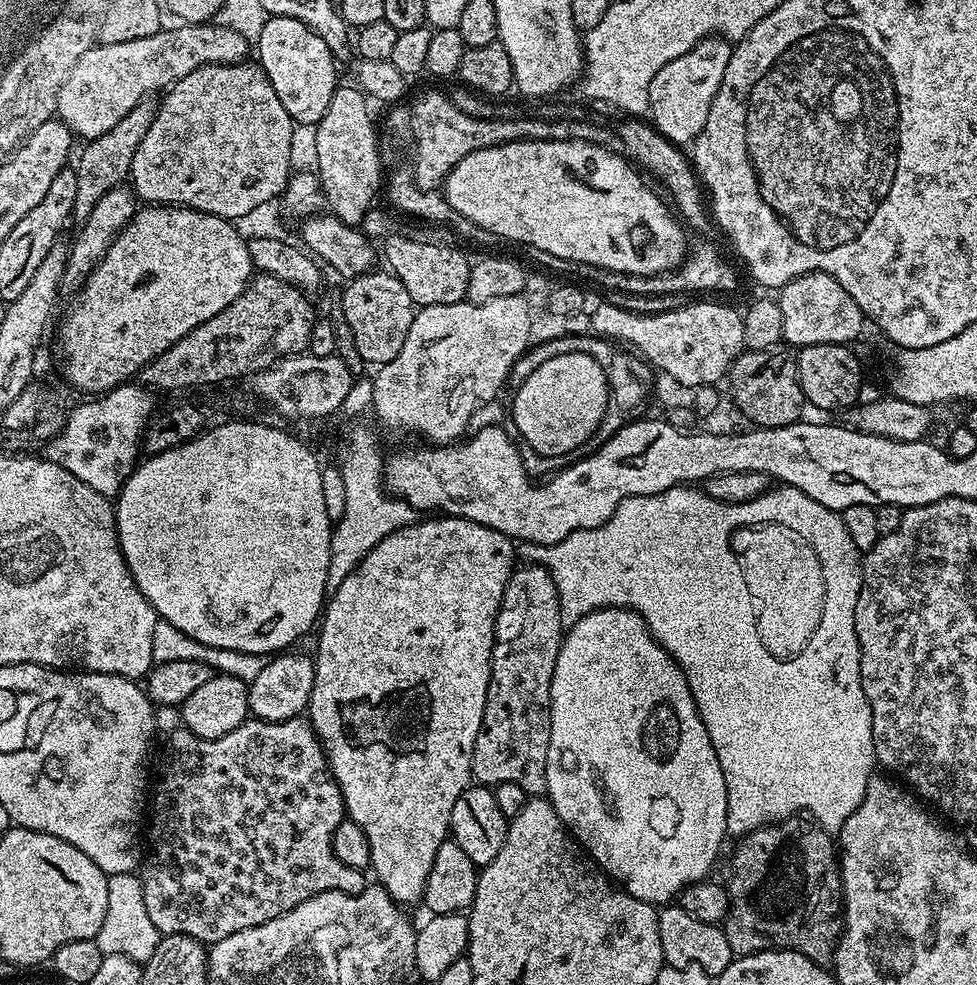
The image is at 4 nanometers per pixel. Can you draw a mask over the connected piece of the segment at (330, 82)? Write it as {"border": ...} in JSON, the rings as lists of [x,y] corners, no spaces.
{"border":[[[269,15],[260,28],[260,57],[258,63],[268,75],[278,102],[286,106],[286,114],[296,124],[320,123],[322,114],[330,107],[338,81],[336,66],[338,60],[332,56],[330,48],[313,28],[307,28],[297,18]]]}

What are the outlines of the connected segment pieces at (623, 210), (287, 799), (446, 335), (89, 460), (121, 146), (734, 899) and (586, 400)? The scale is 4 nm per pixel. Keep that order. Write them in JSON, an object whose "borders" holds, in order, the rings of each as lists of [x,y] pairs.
{"borders":[[[[545,138],[542,140],[515,140],[509,144],[499,144],[486,150],[478,150],[474,154],[466,154],[458,166],[454,166],[442,181],[442,193],[454,208],[464,218],[474,222],[483,230],[500,236],[501,241],[513,240],[516,244],[529,244],[536,252],[545,252],[555,258],[572,260],[576,266],[587,265],[606,270],[625,272],[632,276],[652,276],[677,269],[685,260],[689,251],[689,241],[684,241],[685,229],[675,215],[671,216],[669,205],[662,203],[652,189],[651,183],[623,155],[617,154],[611,148],[604,148],[601,144],[591,144],[585,140],[562,140],[559,138]]],[[[303,715],[289,720],[249,718],[234,730],[230,730],[230,734],[222,734],[222,738],[213,740],[198,738],[183,726],[177,728],[177,732],[170,733],[164,744],[164,757],[160,760],[161,784],[157,788],[155,785],[150,796],[152,829],[149,832],[147,829],[146,840],[152,845],[149,848],[147,845],[146,855],[138,872],[143,881],[146,911],[159,933],[164,936],[189,936],[205,946],[211,946],[222,938],[230,938],[230,934],[238,934],[247,928],[270,922],[284,912],[294,910],[294,906],[309,900],[311,896],[323,892],[361,892],[366,887],[365,873],[361,869],[346,866],[332,849],[334,830],[338,830],[340,823],[346,819],[344,799],[340,787],[332,779],[324,745],[313,730],[311,720]]],[[[523,295],[511,296],[510,298],[494,298],[494,302],[482,302],[481,304],[470,304],[461,302],[459,304],[426,304],[417,311],[414,322],[410,326],[410,334],[406,334],[406,343],[402,350],[398,350],[398,358],[391,360],[389,364],[379,365],[377,375],[373,379],[373,402],[372,408],[376,416],[388,428],[409,428],[412,432],[417,432],[420,436],[432,440],[433,445],[443,446],[456,441],[468,432],[468,419],[478,406],[486,402],[497,399],[501,394],[500,387],[505,387],[510,370],[514,366],[517,358],[524,353],[524,349],[529,347],[530,339],[528,335],[532,332],[532,316],[528,313],[528,304],[524,301]]],[[[129,382],[99,398],[89,399],[92,400],[89,404],[72,408],[60,432],[47,441],[43,459],[70,470],[74,478],[86,482],[86,486],[98,494],[109,498],[119,496],[120,488],[142,456],[144,430],[154,415],[151,395],[147,387]]],[[[145,98],[138,102],[138,106],[134,106],[134,110],[130,110],[130,114],[126,114],[126,118],[122,118],[122,122],[116,123],[111,130],[106,130],[106,134],[83,145],[80,161],[74,164],[74,171],[78,176],[78,198],[74,213],[77,221],[83,222],[88,219],[90,210],[94,210],[94,202],[98,202],[98,198],[102,198],[106,190],[121,187],[129,179],[132,159],[142,138],[146,138],[146,130],[150,130],[150,122],[154,122],[157,107],[155,99]]],[[[789,818],[739,837],[732,856],[732,877],[726,880],[728,916],[722,921],[726,942],[736,956],[790,948],[824,966],[835,957],[842,931],[842,885],[838,848],[833,837],[808,818]]],[[[571,352],[570,354],[558,354],[550,358],[550,362],[542,362],[522,386],[515,389],[510,404],[510,420],[516,423],[516,428],[520,431],[520,440],[528,444],[541,456],[565,455],[575,447],[582,446],[591,438],[599,423],[602,422],[604,411],[606,410],[608,400],[608,383],[606,374],[602,374],[602,366],[594,362],[581,352]]]]}

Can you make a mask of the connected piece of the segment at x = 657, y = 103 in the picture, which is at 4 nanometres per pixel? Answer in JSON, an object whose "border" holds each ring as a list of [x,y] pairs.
{"border":[[[706,36],[689,52],[682,54],[682,58],[666,62],[666,66],[662,66],[658,74],[654,74],[647,102],[650,116],[652,112],[650,120],[657,131],[675,145],[691,145],[700,135],[702,126],[706,126],[706,114],[710,114],[710,106],[714,102],[714,94],[718,94],[718,86],[722,86],[732,49],[733,45],[723,36]]]}

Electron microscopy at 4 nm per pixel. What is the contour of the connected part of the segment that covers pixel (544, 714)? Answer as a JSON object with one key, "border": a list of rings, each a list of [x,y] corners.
{"border":[[[532,562],[528,568],[517,567],[513,571],[504,602],[496,615],[496,644],[492,648],[492,673],[486,706],[482,714],[482,726],[474,742],[472,775],[480,786],[495,786],[502,782],[514,782],[522,786],[529,797],[540,798],[548,791],[546,782],[546,758],[550,746],[552,725],[552,675],[562,643],[560,603],[554,586],[554,578],[548,569]]]}

